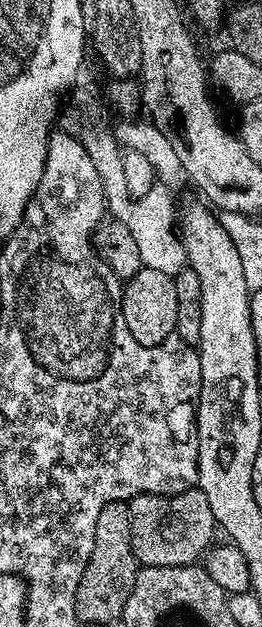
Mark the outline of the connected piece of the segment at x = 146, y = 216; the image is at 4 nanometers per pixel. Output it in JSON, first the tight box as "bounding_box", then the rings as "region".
{"bounding_box":[58,74,187,276],"region":[[[81,74],[75,80],[68,95],[70,105],[61,110],[58,125],[61,130],[70,132],[77,136],[84,144],[88,155],[92,157],[96,171],[100,173],[104,193],[106,194],[106,205],[109,214],[113,218],[128,225],[132,235],[136,237],[136,245],[140,248],[142,266],[148,269],[160,269],[162,273],[175,276],[183,267],[187,266],[186,250],[182,244],[182,236],[176,230],[176,207],[174,211],[173,195],[165,186],[156,185],[142,199],[134,199],[128,191],[125,183],[123,169],[123,152],[118,146],[111,124],[108,125],[108,117],[101,99],[102,87],[92,75]]]}

